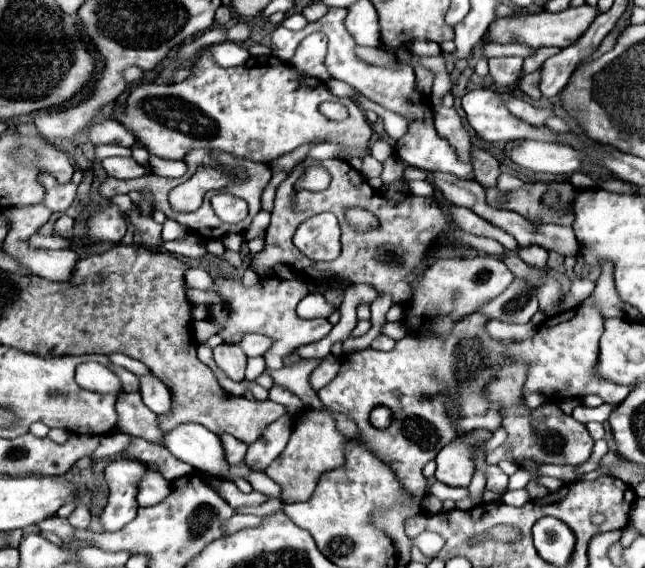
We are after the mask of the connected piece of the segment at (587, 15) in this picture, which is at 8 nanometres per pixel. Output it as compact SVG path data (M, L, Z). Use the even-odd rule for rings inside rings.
M579 6L579 8L567 8L563 12L547 12L541 10L539 14L523 14L523 16L507 16L507 18L495 18L489 26L489 40L497 42L497 44L525 44L531 48L541 48L541 46L559 46L565 48L569 44L573 44L587 28L589 24L595 20L597 16L597 8L593 6ZM545 14L545 16L539 16Z

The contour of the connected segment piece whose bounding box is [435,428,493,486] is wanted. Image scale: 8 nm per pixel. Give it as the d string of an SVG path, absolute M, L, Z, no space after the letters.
M481 428L447 444L435 458L435 478L447 486L469 486L475 472L475 452L479 448L485 448L491 436L493 432Z

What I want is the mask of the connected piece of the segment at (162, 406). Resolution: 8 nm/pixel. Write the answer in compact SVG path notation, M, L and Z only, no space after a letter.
M155 374L139 376L139 392L143 396L143 402L155 414L167 414L171 410L171 392Z

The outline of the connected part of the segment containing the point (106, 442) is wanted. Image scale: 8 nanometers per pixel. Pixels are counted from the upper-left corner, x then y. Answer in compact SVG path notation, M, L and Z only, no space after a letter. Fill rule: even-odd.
M121 432L101 436L99 448L97 448L93 454L89 454L89 458L97 458L97 460L99 460L99 458L113 458L113 456L121 454L123 450L127 450L129 444L131 444L131 436L121 434Z

